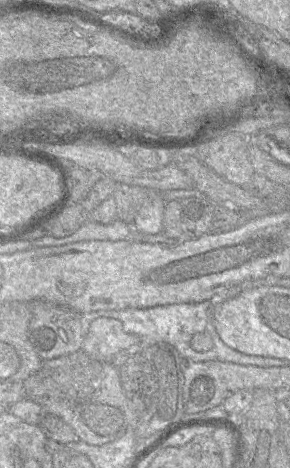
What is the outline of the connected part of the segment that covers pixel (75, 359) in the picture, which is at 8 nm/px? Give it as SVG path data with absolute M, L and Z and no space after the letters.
M82 350L44 361L41 369L23 384L26 398L39 403L50 415L61 418L89 445L106 445L122 438L127 430L136 430L138 416L130 408L119 368L95 360Z

